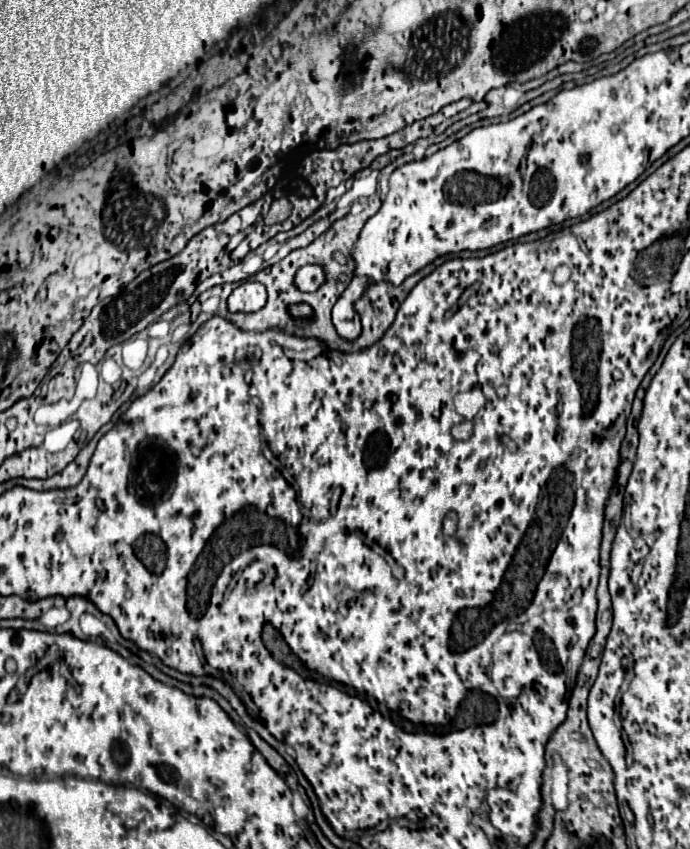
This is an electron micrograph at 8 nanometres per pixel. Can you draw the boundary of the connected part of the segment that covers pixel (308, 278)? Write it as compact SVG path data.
M318 265L300 267L294 277L294 283L300 291L316 291L318 287L322 287L322 283L326 283L326 271Z

